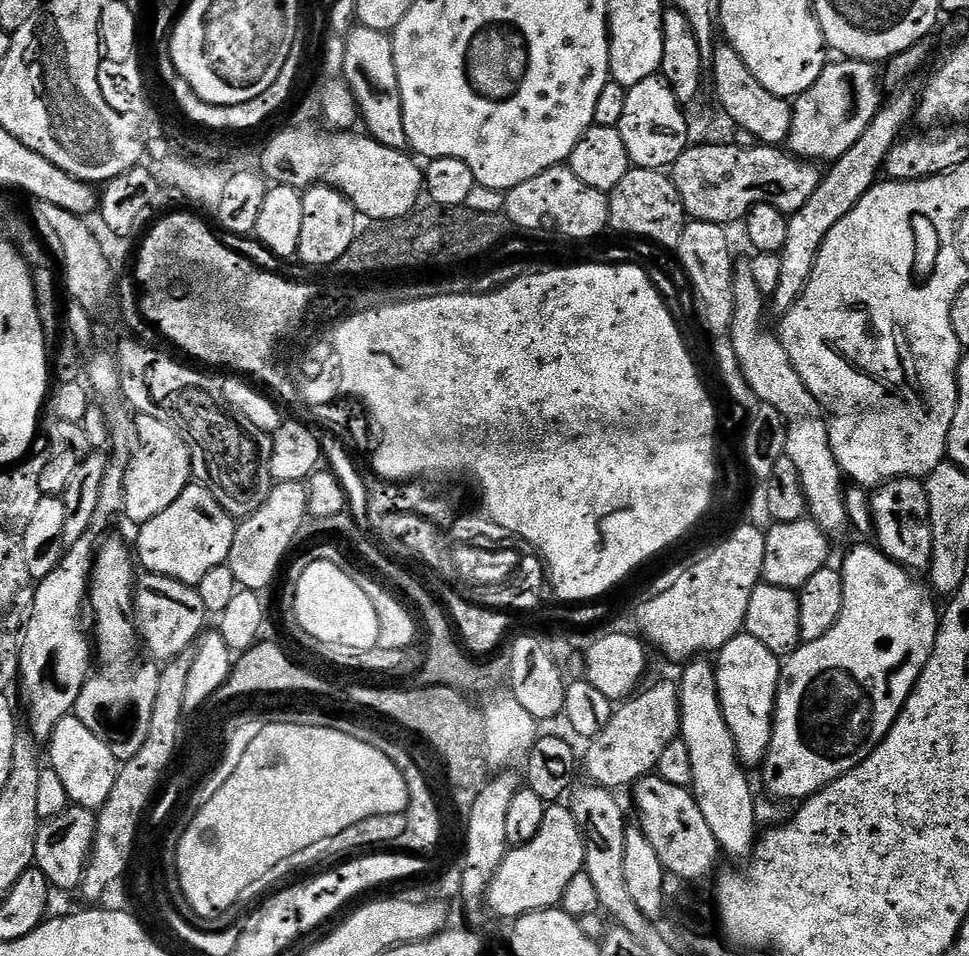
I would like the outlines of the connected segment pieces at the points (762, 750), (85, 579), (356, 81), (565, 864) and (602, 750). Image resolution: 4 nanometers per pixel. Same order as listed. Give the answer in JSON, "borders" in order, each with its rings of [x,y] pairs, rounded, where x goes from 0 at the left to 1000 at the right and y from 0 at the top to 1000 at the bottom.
{"borders":[[[[765,663],[753,667],[737,690],[745,747],[757,772],[761,793],[768,801],[787,800],[797,775],[797,750],[801,747],[801,723],[805,720],[806,691],[782,667]]],[[[92,559],[80,563],[80,567],[69,570],[68,576],[63,581],[60,592],[47,600],[47,605],[36,612],[37,620],[33,627],[33,637],[29,643],[29,651],[25,654],[21,672],[21,702],[19,704],[19,721],[25,731],[25,741],[29,744],[28,765],[32,766],[38,779],[49,779],[56,768],[56,759],[64,755],[64,751],[75,748],[80,726],[85,726],[85,718],[91,712],[97,687],[97,674],[87,662],[83,654],[83,643],[89,640],[89,624],[91,612],[95,600],[95,587],[101,572],[98,560]]],[[[367,27],[356,41],[356,67],[354,87],[359,89],[367,105],[370,124],[377,130],[379,141],[391,151],[414,157],[421,155],[419,132],[415,123],[415,103],[411,90],[411,77],[407,73],[405,40],[399,33]]],[[[570,839],[562,844],[559,864],[542,883],[525,886],[504,927],[502,946],[516,958],[531,960],[555,952],[573,950],[582,940],[588,918],[603,908],[603,873],[589,844]]],[[[693,714],[668,720],[643,733],[633,744],[627,758],[606,775],[607,783],[601,787],[601,803],[607,806],[606,815],[617,823],[647,825],[663,813],[676,809],[687,780],[703,769],[701,719]]]]}

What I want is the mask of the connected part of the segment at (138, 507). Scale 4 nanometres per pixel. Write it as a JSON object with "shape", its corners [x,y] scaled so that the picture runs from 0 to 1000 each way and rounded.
{"shape":[[[164,434],[144,435],[138,439],[138,468],[132,479],[132,491],[128,493],[130,508],[128,509],[127,539],[133,540],[140,550],[155,546],[159,538],[167,538],[188,513],[198,502],[198,488],[194,469],[190,459],[181,448]]]}

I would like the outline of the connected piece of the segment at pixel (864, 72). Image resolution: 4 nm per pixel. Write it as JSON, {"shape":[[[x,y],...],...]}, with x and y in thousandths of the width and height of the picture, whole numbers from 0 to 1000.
{"shape":[[[874,61],[864,62],[850,68],[848,77],[836,94],[832,94],[828,99],[820,101],[817,114],[817,135],[811,147],[812,158],[822,165],[829,165],[839,169],[858,169],[873,161],[885,144],[898,132],[901,123],[908,118],[910,104],[908,105],[908,79],[904,76],[905,68],[895,63],[876,63]]]}

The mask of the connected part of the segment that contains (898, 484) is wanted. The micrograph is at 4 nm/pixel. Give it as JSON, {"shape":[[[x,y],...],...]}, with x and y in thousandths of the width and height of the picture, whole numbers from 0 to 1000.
{"shape":[[[932,498],[907,507],[898,520],[903,550],[902,565],[904,563],[903,568],[908,576],[942,600],[957,599],[961,592],[964,567],[958,541],[955,503],[943,498]]]}

